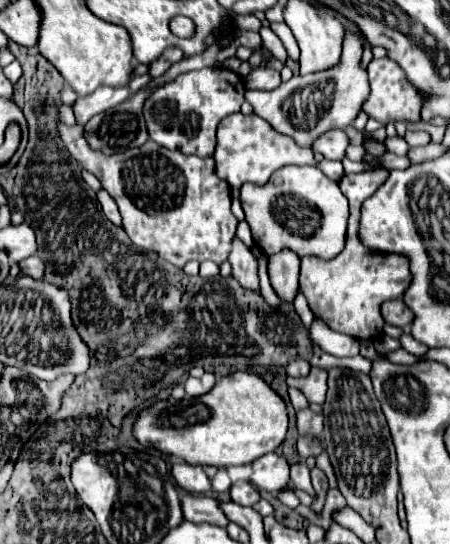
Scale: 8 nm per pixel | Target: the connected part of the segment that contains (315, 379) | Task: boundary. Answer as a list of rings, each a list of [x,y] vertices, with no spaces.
[[[312,366],[308,376],[304,376],[304,378],[290,378],[288,376],[286,384],[292,388],[298,388],[308,398],[308,402],[322,404],[324,396],[326,396],[326,378],[328,378],[326,370]]]

